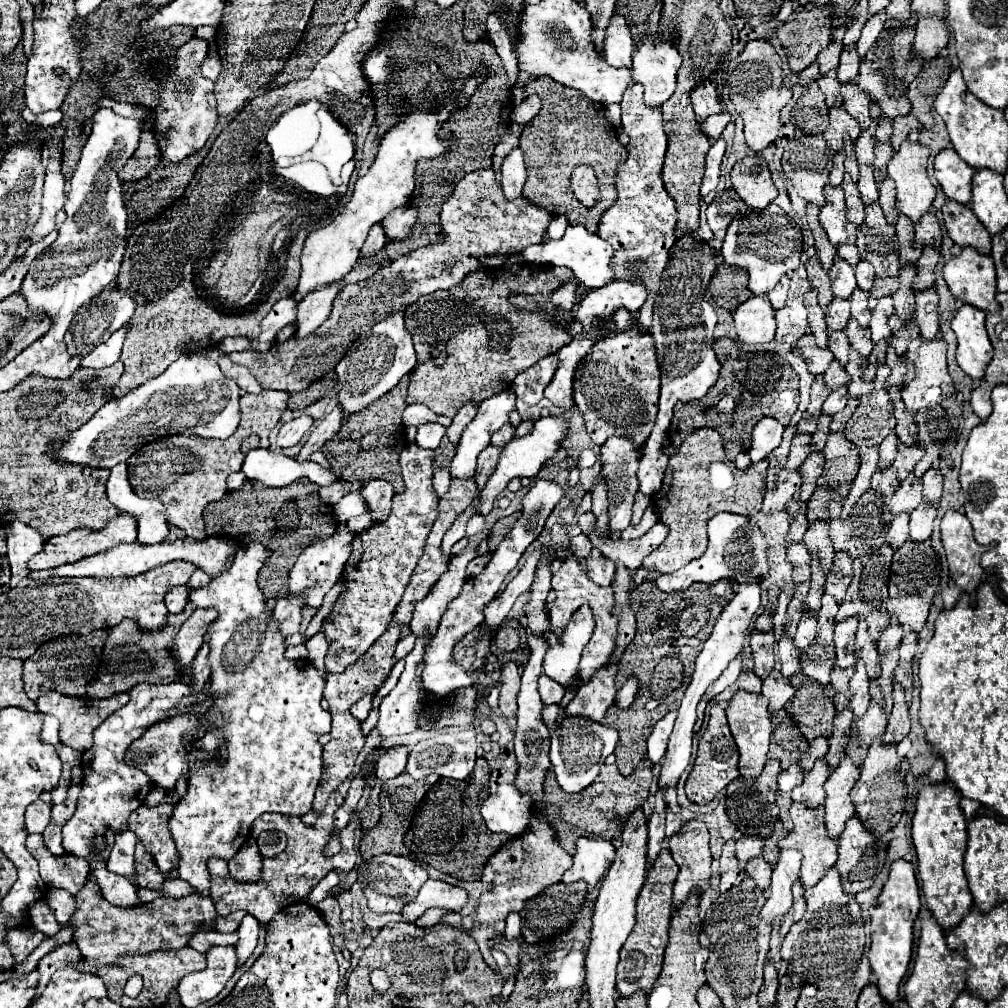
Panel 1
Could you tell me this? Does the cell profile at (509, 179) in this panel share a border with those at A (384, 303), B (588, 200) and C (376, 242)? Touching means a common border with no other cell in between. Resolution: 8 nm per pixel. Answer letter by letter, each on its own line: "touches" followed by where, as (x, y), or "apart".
A: touches (504, 194)
B: apart
C: apart

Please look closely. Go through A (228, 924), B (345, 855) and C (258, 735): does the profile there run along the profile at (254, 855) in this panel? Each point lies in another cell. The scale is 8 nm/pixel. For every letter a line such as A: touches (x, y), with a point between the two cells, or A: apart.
A: apart
B: touches (242, 880)
C: touches (239, 849)

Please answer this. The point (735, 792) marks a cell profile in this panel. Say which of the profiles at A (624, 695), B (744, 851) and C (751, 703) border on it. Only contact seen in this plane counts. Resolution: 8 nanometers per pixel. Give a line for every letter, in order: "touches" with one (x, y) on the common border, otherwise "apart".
A: apart
B: touches (752, 835)
C: touches (758, 776)

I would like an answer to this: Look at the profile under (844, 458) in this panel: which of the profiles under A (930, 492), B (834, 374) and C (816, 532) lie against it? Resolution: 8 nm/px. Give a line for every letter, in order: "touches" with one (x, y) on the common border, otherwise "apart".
A: apart
B: apart
C: apart

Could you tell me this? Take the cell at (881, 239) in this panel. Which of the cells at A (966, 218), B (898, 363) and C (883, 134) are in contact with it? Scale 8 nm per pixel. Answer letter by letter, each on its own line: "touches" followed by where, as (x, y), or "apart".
A: apart
B: apart
C: apart

